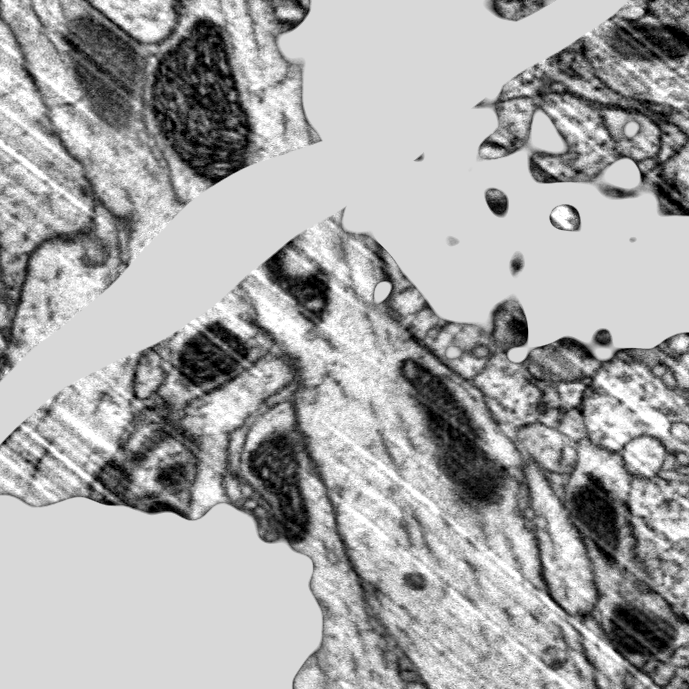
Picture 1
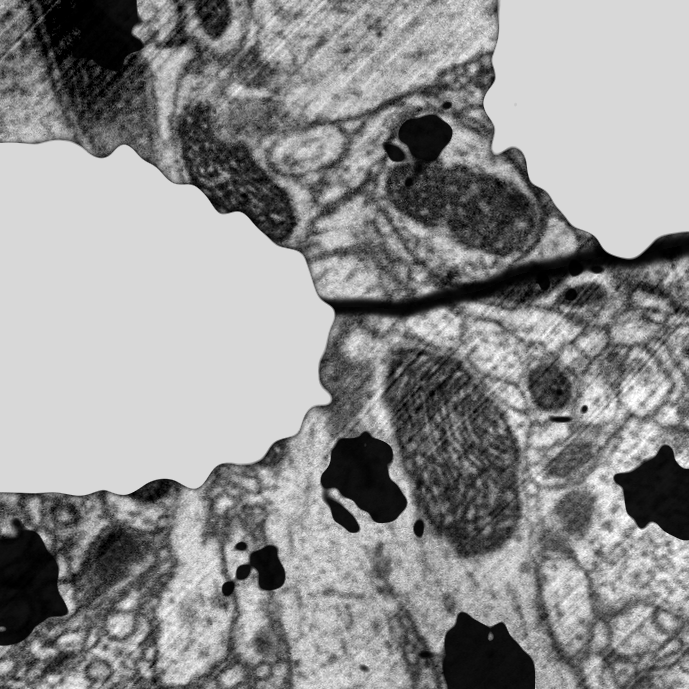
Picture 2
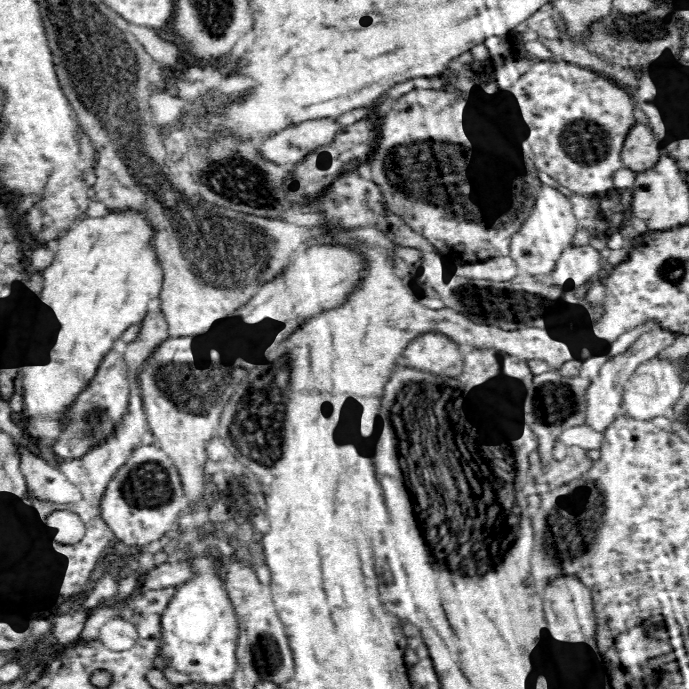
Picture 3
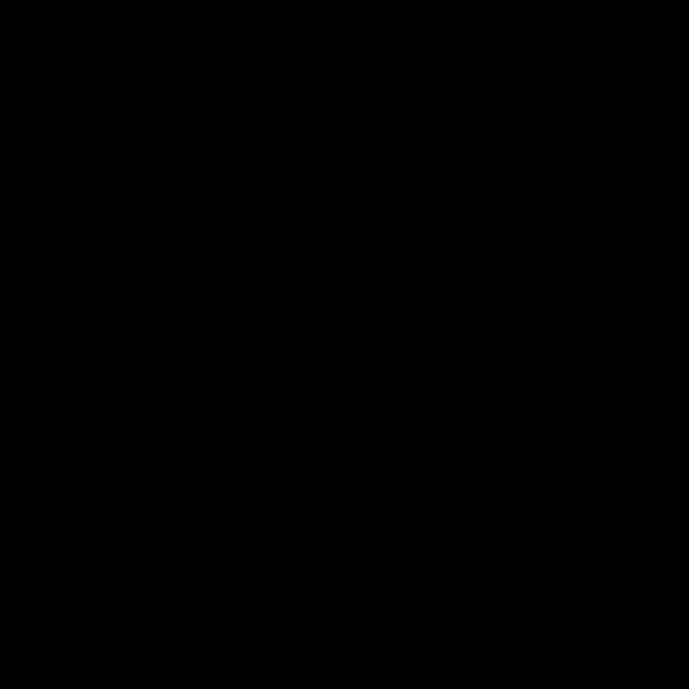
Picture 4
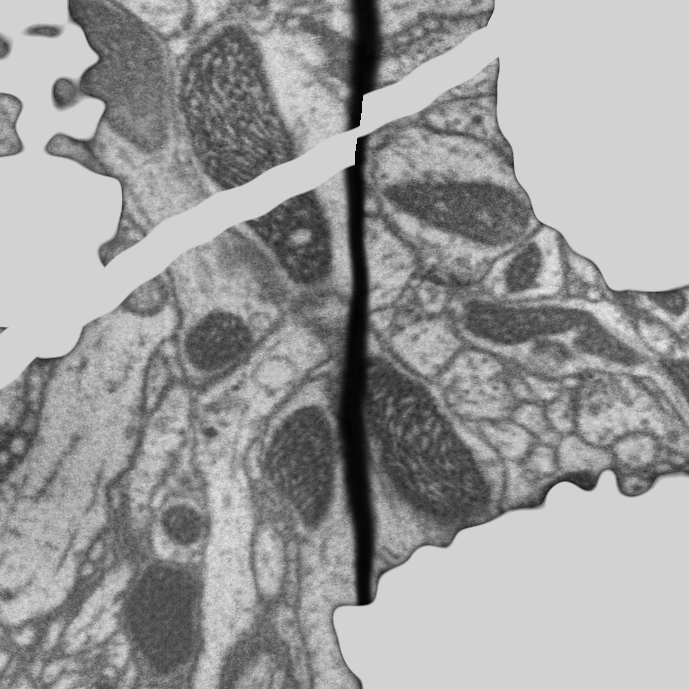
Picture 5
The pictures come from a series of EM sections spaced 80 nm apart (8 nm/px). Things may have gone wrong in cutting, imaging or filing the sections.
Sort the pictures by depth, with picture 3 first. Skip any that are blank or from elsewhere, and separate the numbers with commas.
3, 2, 5, 1

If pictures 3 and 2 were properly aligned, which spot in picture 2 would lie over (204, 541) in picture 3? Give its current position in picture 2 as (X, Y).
(203, 530)

